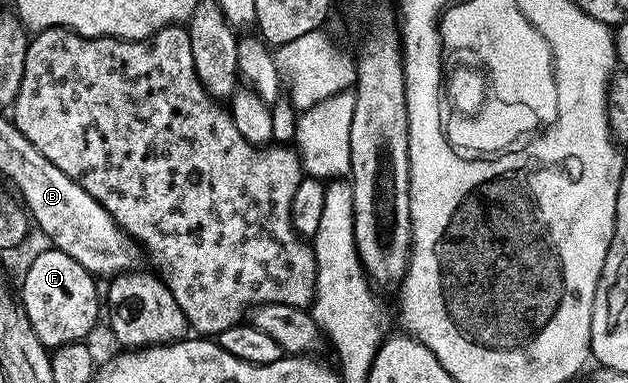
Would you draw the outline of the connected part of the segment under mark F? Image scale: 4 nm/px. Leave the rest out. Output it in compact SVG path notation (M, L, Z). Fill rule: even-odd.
M56 249L41 251L29 263L25 271L25 280L19 287L19 298L35 329L35 337L43 345L56 349L68 343L79 343L88 340L93 326L97 323L97 314L102 314L103 303L97 300L98 280L67 253Z

